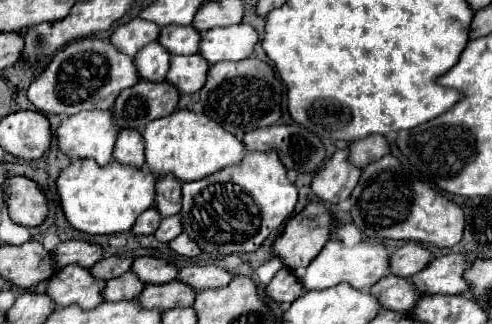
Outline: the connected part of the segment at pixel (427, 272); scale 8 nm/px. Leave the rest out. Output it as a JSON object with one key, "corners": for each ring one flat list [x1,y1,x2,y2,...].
{"corners":[[469,254,439,256,411,280,423,294,463,294,469,290,463,274,471,268,471,264,473,256]]}

